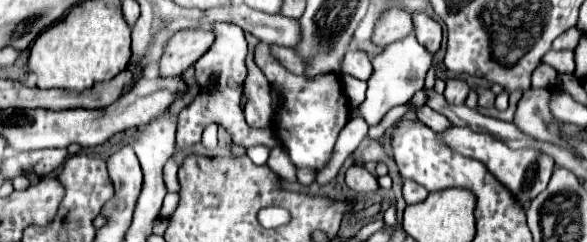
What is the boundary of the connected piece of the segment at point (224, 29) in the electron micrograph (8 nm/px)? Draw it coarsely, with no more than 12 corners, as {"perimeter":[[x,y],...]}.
{"perimeter":[[216,23],[214,45],[196,61],[200,93],[178,115],[176,147],[200,141],[210,123],[234,145],[274,147],[240,107],[246,39]]}

